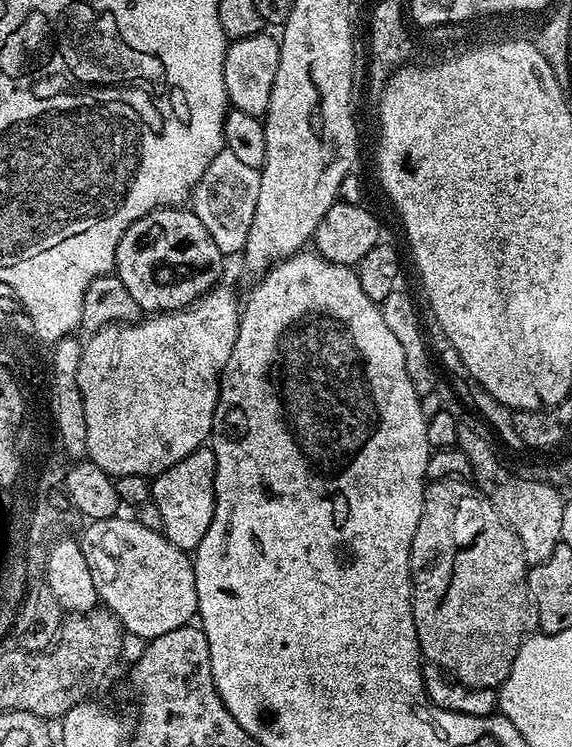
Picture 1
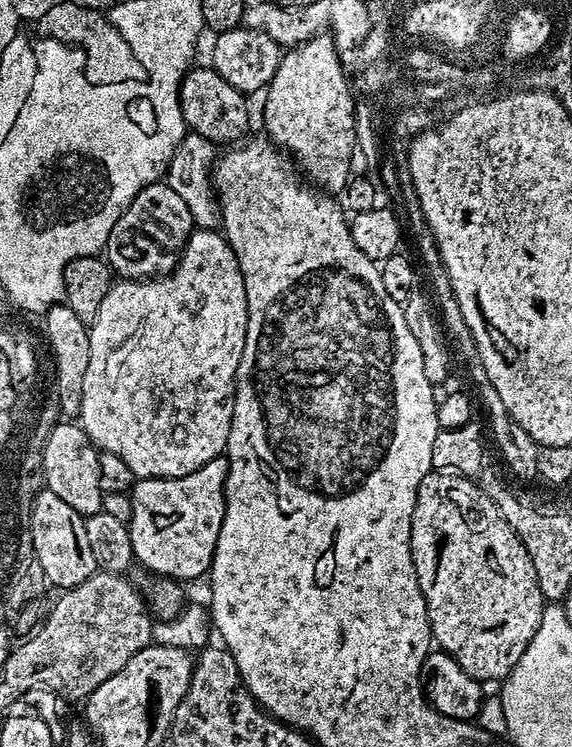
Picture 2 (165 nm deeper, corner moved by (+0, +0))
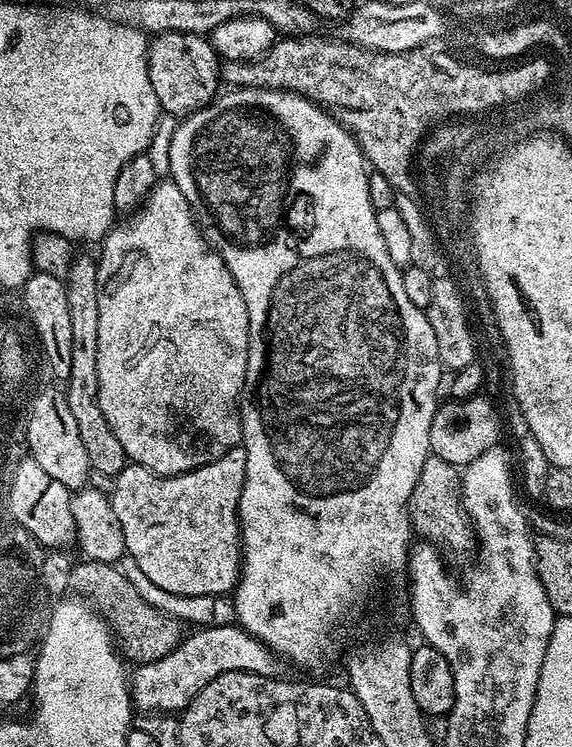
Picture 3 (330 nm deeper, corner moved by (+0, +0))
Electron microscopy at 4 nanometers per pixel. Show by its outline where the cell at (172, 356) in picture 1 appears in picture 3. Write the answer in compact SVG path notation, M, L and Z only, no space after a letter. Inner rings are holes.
M164 178L157 183L143 205L127 218L115 225L99 245L98 263L98 406L114 430L114 438L122 442L131 463L150 470L156 476L180 476L193 468L201 468L217 460L242 440L240 413L242 411L242 393L244 375L248 361L248 315L246 302L219 254L212 250L207 240L200 234L192 207L186 202L186 194L178 190L171 178Z

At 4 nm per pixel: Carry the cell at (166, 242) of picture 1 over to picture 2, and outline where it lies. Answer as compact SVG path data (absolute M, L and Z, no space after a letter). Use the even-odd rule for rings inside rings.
M166 182L148 184L137 194L132 205L122 214L122 218L114 222L114 230L110 230L106 249L108 267L117 277L125 280L142 280L167 274L175 268L178 254L183 252L184 244L193 231L194 221L190 214L190 206L182 202L182 197L174 194L174 190Z

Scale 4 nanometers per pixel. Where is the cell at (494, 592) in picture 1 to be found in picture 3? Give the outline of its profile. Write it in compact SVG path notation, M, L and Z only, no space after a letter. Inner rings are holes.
M429 454L422 466L422 474L418 474L418 482L414 482L410 515L413 529L420 532L437 546L445 544L448 548L468 548L474 544L474 525L468 519L460 499L460 472L457 465L446 462L442 458Z

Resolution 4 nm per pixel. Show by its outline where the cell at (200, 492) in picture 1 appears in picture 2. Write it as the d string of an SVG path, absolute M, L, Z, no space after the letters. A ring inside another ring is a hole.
M224 456L206 462L194 474L186 474L169 480L137 479L130 489L132 513L126 516L130 546L137 565L145 564L158 576L177 582L196 580L205 575L212 566L212 555L218 542L218 530L222 530L224 517L224 483L228 473L228 462Z

